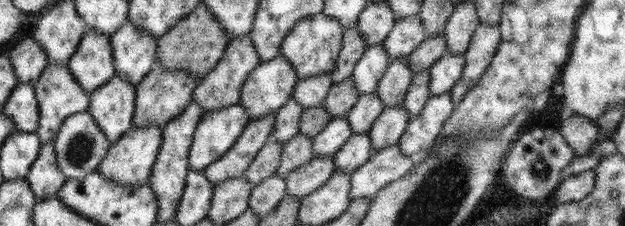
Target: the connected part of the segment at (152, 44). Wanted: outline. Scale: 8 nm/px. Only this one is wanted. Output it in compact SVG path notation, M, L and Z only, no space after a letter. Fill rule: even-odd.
M129 23L110 36L115 75L125 75L131 85L139 85L157 60L158 37Z

